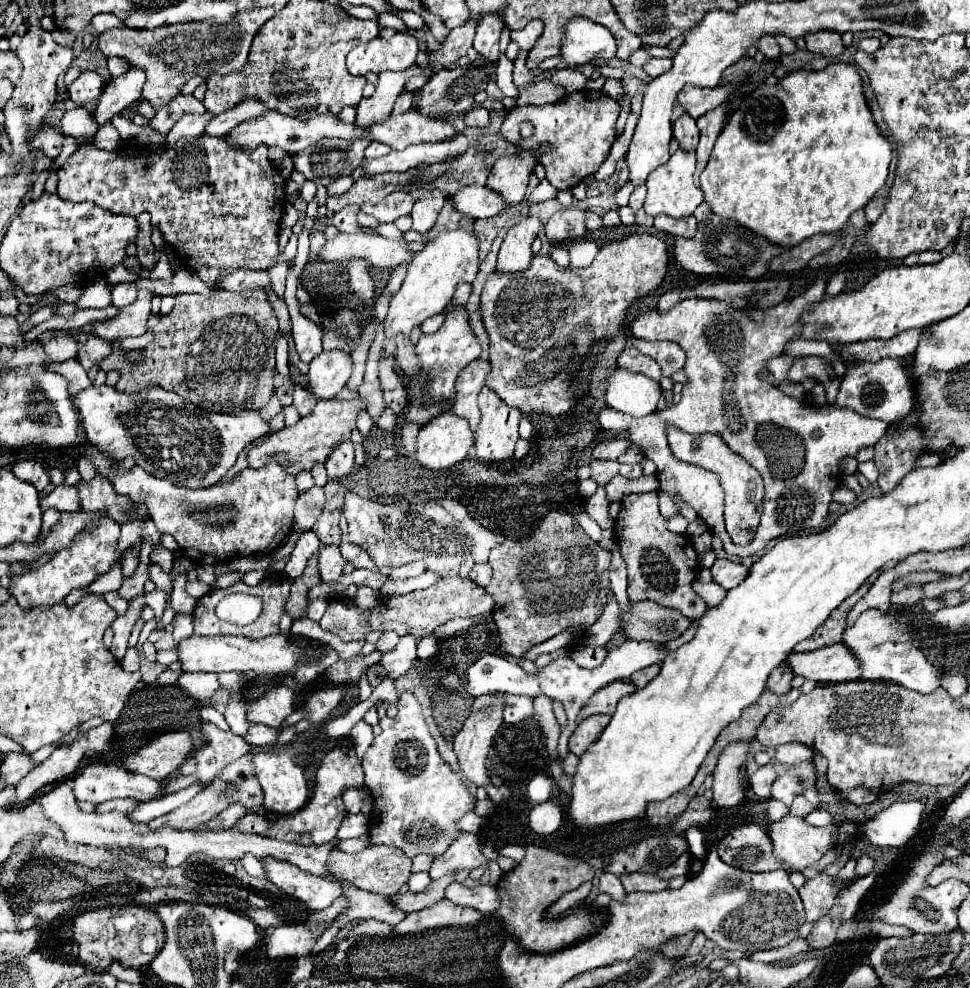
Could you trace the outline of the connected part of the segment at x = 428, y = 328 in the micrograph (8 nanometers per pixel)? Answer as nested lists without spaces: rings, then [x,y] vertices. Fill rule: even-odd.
[[[441,312],[441,314],[435,314],[435,316],[427,318],[427,320],[421,324],[421,332],[423,332],[423,334],[431,334],[431,332],[437,332],[437,330],[441,328],[443,320],[445,320],[445,312]]]

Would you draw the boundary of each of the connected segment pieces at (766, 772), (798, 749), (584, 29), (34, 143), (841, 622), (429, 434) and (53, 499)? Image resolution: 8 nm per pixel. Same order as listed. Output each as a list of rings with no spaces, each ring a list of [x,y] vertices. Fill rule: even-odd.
[[[765,764],[765,766],[759,766],[753,774],[751,774],[751,790],[757,794],[757,798],[769,798],[771,796],[771,786],[777,778],[777,772],[775,772],[775,764]]]
[[[789,742],[789,744],[783,744],[775,750],[775,760],[781,764],[787,764],[787,766],[791,766],[799,760],[807,760],[811,756],[813,756],[813,750],[799,744],[799,742]]]
[[[573,16],[563,26],[559,56],[569,66],[581,66],[595,58],[613,58],[617,50],[613,34],[583,16]]]
[[[43,124],[43,128],[39,130],[39,136],[31,140],[31,148],[45,152],[51,160],[59,156],[61,146],[63,146],[63,136],[57,130],[53,130],[49,124]]]
[[[863,584],[863,588],[859,588],[859,592],[855,592],[855,596],[851,596],[851,600],[843,600],[843,604],[839,604],[839,608],[835,608],[835,612],[831,612],[831,616],[821,624],[821,628],[817,628],[817,632],[799,642],[793,652],[813,652],[817,648],[823,648],[823,646],[829,646],[829,644],[835,644],[835,642],[841,642],[843,638],[843,630],[845,630],[845,616],[847,612],[855,606],[855,602],[867,594],[867,590],[871,588],[871,584]]]
[[[445,412],[419,430],[417,436],[417,460],[427,470],[453,468],[469,456],[473,446],[473,432],[467,420]]]
[[[57,486],[51,494],[45,494],[41,498],[41,508],[47,510],[47,508],[55,508],[59,512],[67,512],[67,510],[73,510],[77,512],[79,510],[79,500],[77,500],[77,494],[75,494],[75,486]]]

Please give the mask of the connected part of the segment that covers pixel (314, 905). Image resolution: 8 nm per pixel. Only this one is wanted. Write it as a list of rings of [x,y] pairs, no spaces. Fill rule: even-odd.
[[[267,856],[261,860],[261,866],[269,882],[273,882],[283,894],[309,904],[311,910],[323,910],[341,896],[335,882],[311,876],[309,872],[299,870],[291,862]]]

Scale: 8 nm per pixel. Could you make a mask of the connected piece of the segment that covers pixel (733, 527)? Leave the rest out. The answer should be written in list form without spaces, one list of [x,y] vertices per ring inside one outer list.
[[[671,428],[671,450],[679,460],[685,460],[689,464],[703,466],[719,476],[721,488],[725,492],[725,526],[735,544],[747,544],[755,536],[755,528],[759,526],[761,516],[761,502],[763,502],[763,480],[755,468],[751,468],[743,458],[729,452],[729,448],[723,444],[723,440],[715,434],[703,434],[695,438],[693,434],[681,432]]]

